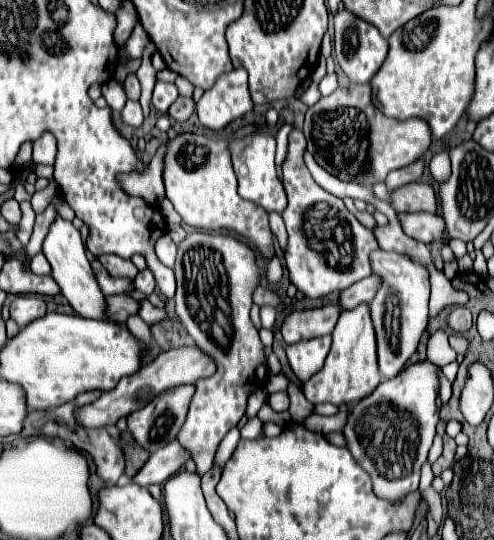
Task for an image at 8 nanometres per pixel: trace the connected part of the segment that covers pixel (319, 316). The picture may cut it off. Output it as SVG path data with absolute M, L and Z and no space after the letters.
M338 304L314 308L314 310L296 310L284 320L280 332L286 344L320 338L320 336L332 334L340 314L342 314L342 308Z

